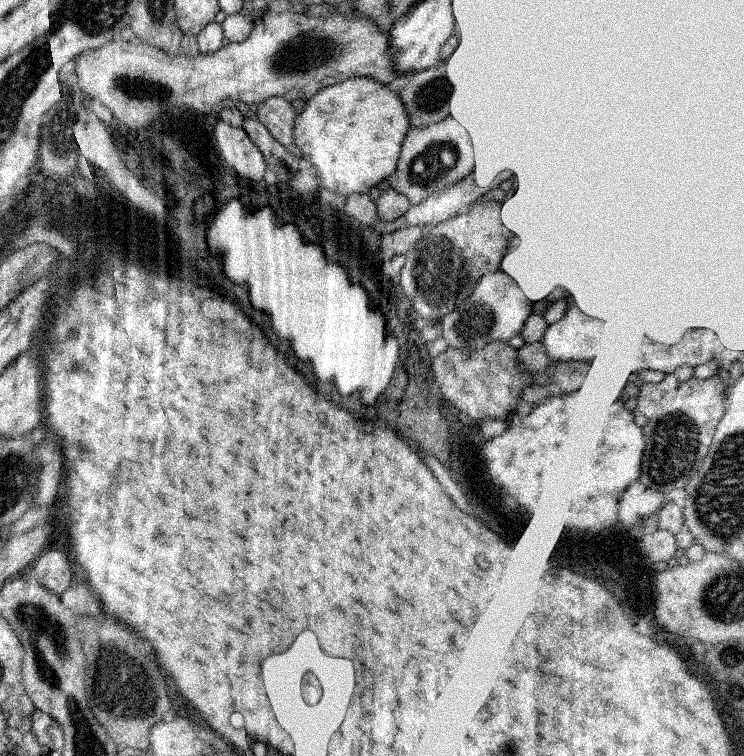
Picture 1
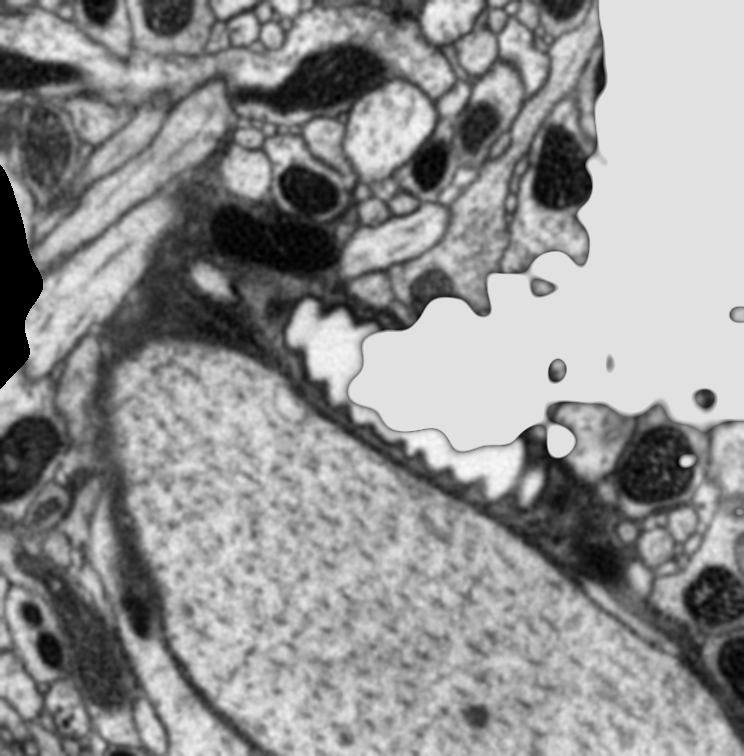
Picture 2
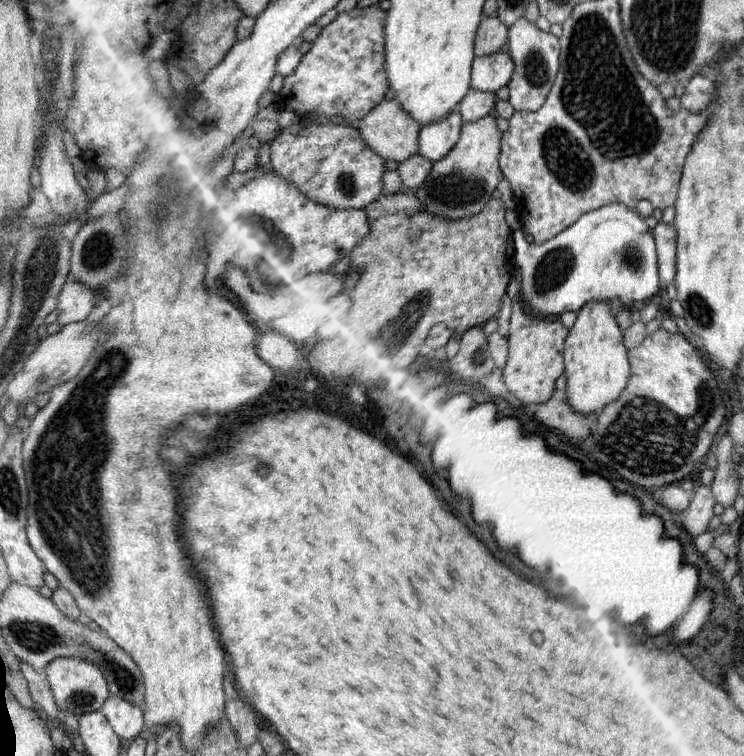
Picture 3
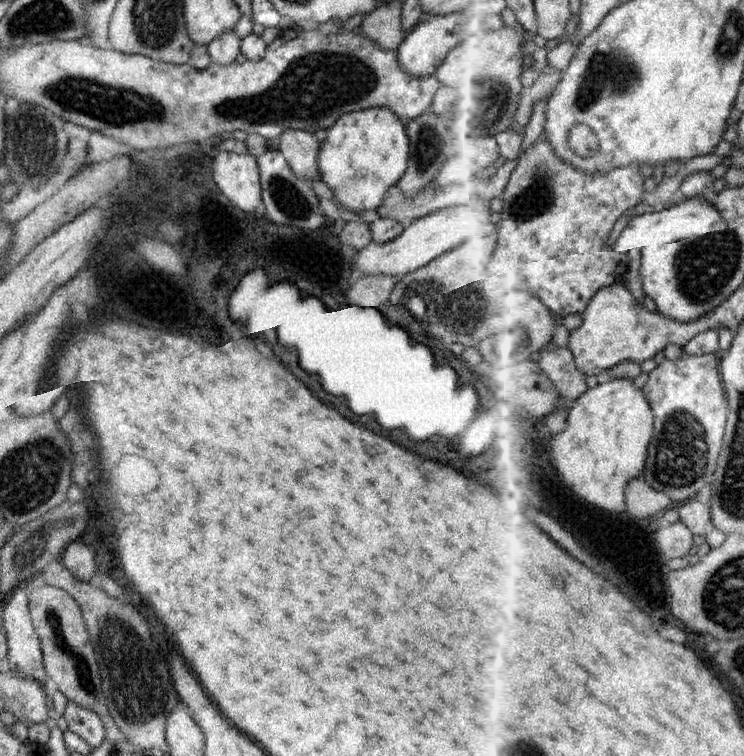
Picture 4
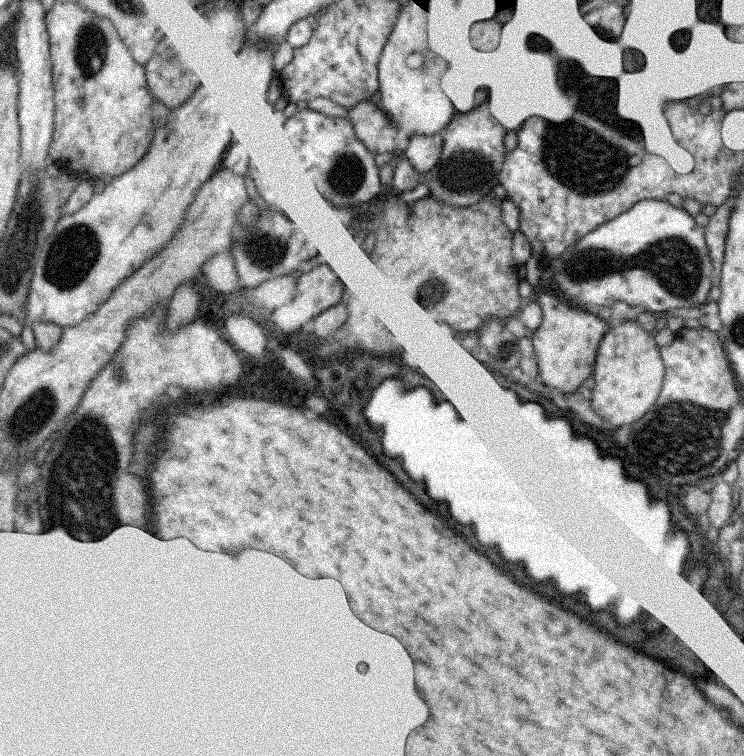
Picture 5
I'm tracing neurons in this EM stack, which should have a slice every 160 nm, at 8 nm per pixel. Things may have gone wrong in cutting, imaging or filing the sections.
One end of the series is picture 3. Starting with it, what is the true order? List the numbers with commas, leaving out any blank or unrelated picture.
3, 5, 2, 4, 1

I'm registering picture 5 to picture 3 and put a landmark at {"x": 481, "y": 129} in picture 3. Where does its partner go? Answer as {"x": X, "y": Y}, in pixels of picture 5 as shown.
{"x": 477, "y": 131}

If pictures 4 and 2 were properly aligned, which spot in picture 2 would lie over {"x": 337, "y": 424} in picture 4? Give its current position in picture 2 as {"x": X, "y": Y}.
{"x": 322, "y": 422}

